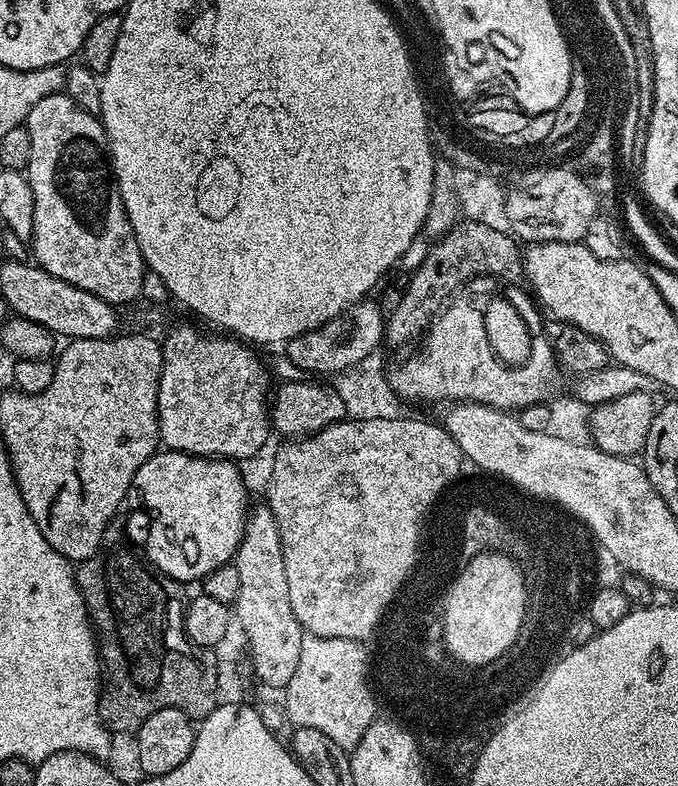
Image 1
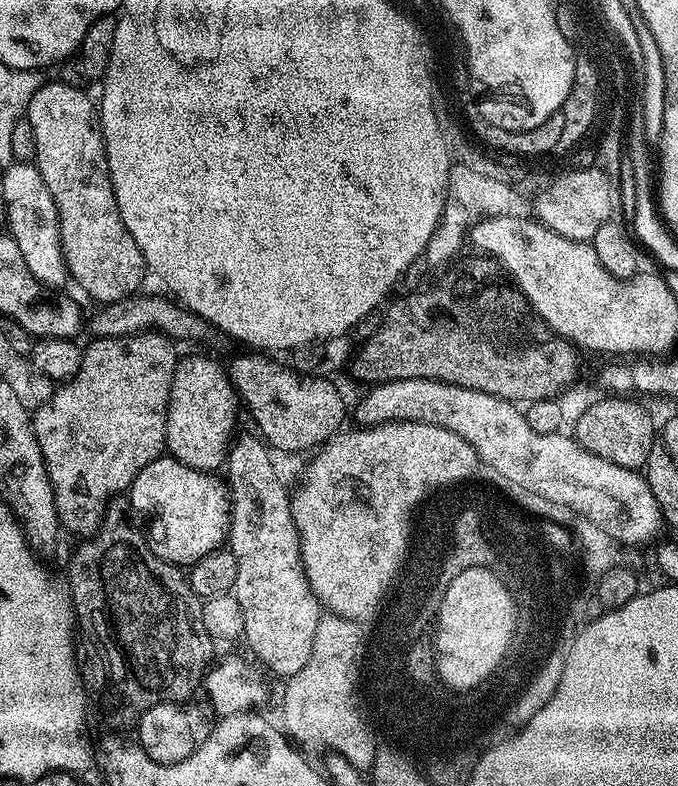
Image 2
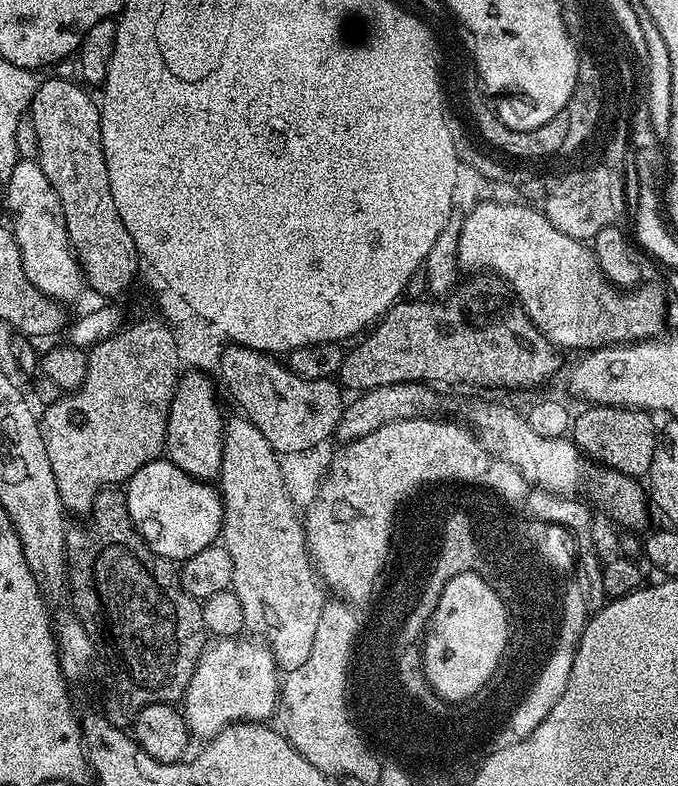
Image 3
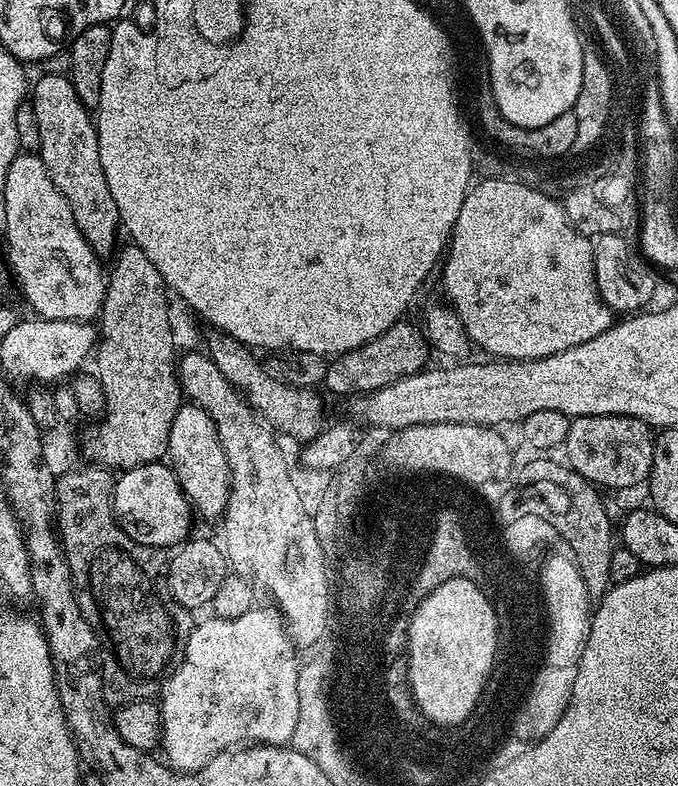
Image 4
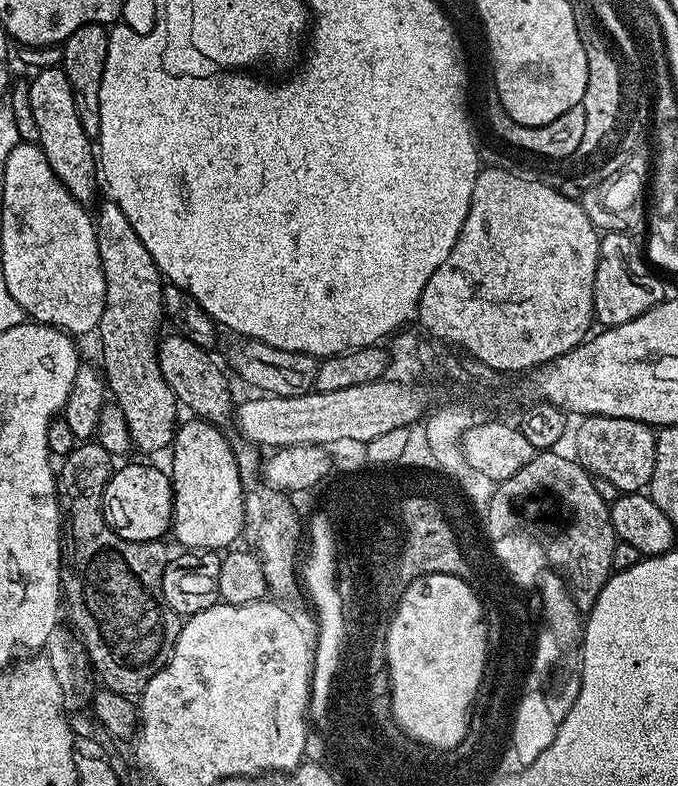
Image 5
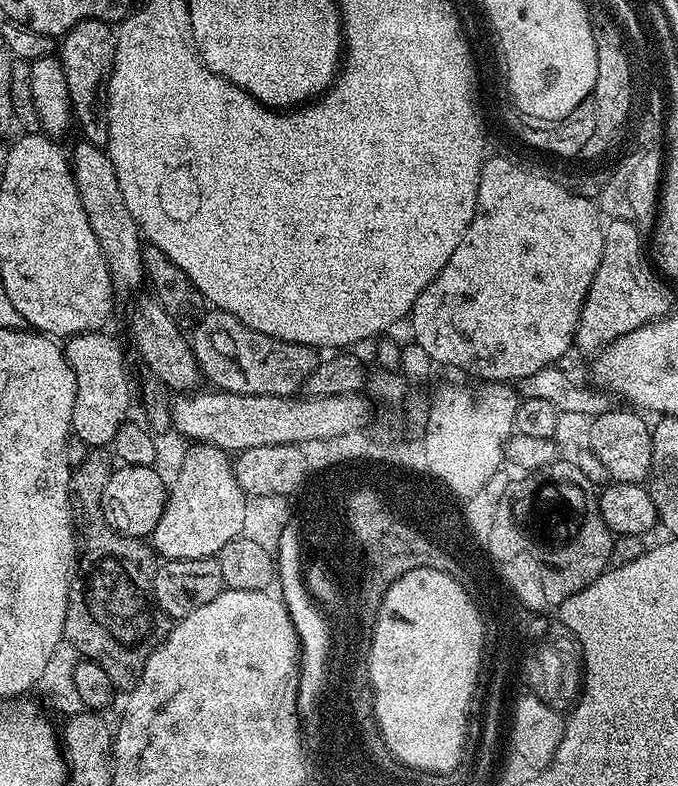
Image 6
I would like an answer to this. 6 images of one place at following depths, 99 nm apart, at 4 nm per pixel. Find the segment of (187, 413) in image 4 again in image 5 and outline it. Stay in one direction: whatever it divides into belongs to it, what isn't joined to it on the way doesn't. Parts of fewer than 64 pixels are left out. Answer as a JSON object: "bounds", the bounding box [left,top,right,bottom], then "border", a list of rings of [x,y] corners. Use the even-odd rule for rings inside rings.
{"bounds":[171,418,246,550],"border":[[[188,418],[172,438],[172,527],[171,535],[184,550],[228,550],[246,532],[244,487],[238,474],[233,441],[223,436],[217,425]]]}

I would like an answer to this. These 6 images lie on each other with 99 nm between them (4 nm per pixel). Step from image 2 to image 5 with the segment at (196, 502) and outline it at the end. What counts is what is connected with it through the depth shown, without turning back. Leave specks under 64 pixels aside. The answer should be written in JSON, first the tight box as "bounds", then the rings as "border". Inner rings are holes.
{"bounds":[104,464,172,542],"border":[[[152,464],[117,467],[104,488],[104,517],[119,536],[130,542],[167,537],[172,527],[172,482],[169,473]]]}

